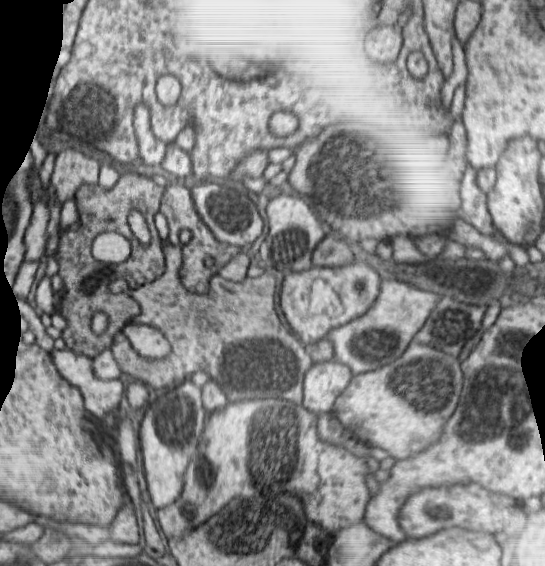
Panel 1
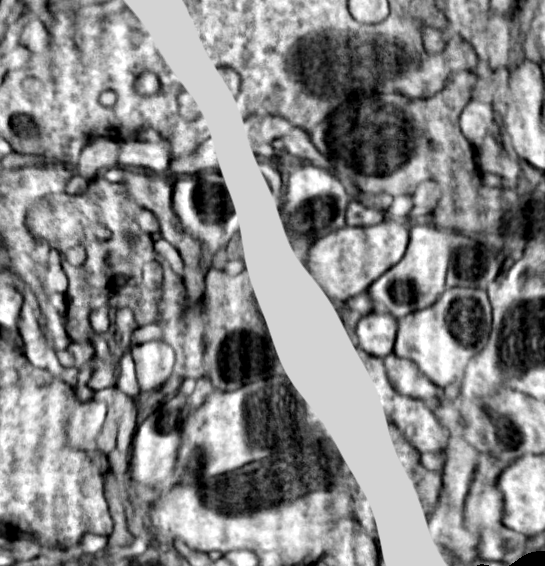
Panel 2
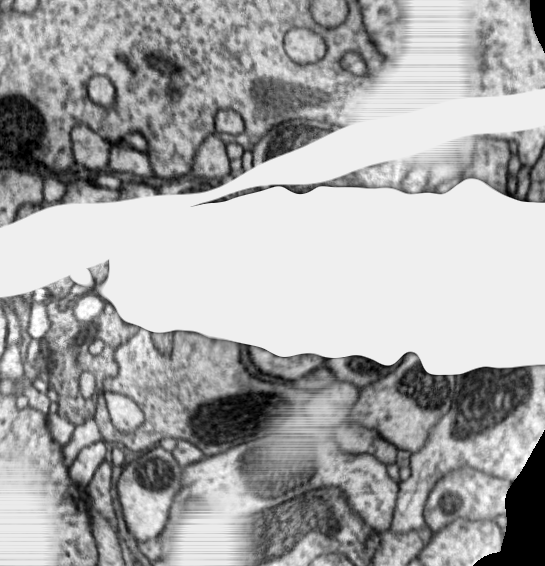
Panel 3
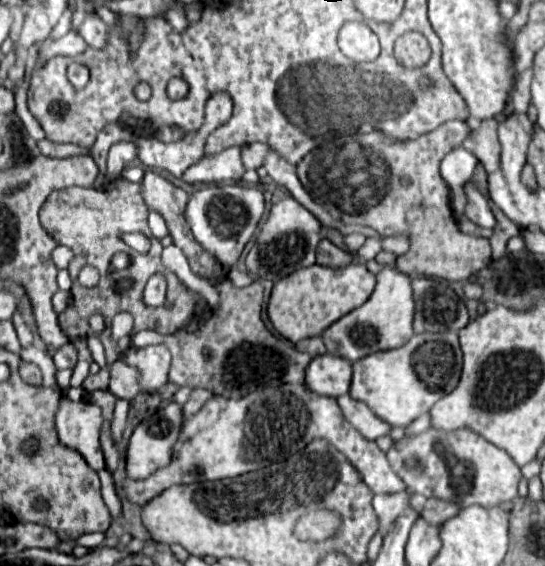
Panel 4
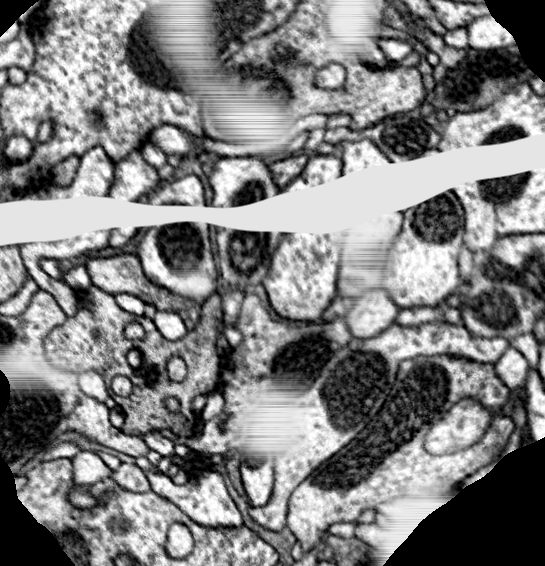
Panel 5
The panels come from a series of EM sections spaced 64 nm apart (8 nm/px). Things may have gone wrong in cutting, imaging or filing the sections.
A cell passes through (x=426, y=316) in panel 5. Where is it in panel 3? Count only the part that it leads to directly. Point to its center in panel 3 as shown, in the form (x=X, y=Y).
(x=356, y=439)

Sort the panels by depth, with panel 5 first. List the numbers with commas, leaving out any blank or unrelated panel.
5, 4, 2, 3, 1

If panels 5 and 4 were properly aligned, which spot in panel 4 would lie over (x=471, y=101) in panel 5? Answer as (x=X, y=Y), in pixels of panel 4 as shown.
(x=517, y=307)

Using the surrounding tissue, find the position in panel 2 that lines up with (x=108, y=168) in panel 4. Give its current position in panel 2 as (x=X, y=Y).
(x=82, y=173)

